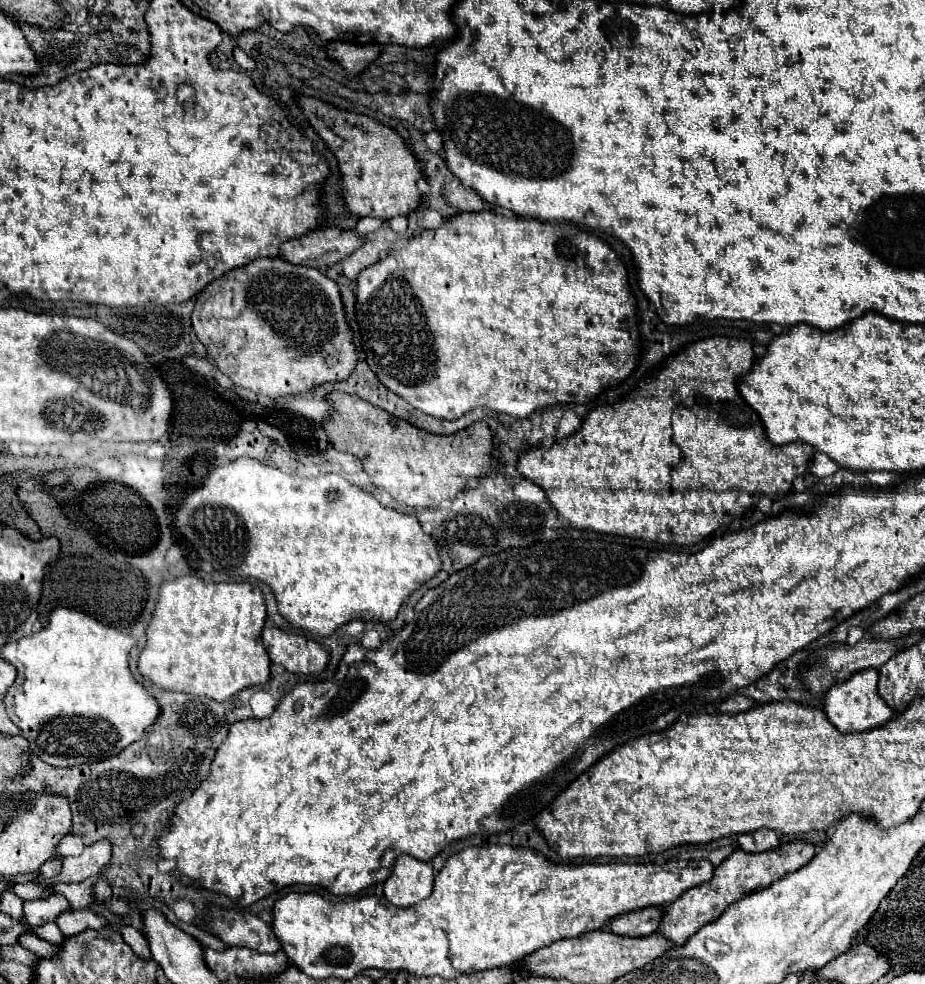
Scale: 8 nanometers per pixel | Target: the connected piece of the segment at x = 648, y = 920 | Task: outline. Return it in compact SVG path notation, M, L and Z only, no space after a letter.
M646 908L636 910L634 914L624 914L614 918L608 924L608 930L620 936L650 936L654 932L654 926L658 926L658 914L662 914L662 908Z

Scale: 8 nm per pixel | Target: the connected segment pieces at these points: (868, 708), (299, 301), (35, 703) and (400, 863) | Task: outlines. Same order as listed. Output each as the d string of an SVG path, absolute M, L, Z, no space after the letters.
M866 668L866 670L858 670L844 682L836 682L834 686L830 686L830 690L824 692L822 708L838 732L842 732L842 734L864 732L874 726L880 726L882 722L886 722L888 716L892 716L892 712L886 708L886 702L882 702L882 698L878 698L876 684L878 684L878 670Z
M258 258L242 268L230 270L224 278L214 280L212 284L208 284L198 296L196 296L196 306L192 312L192 326L196 330L198 340L208 348L210 358L214 358L216 366L236 384L242 388L248 388L256 394L264 394L270 398L280 398L280 396L298 396L298 394L306 394L306 392L314 392L318 386L328 384L328 382L340 382L346 380L358 362L358 350L354 344L354 332L346 320L346 312L344 312L344 304L342 304L342 296L340 296L340 288L338 284L328 278L326 274L322 274L316 268L306 268L306 266L294 266L290 262L284 262L280 258Z
M56 608L50 614L50 624L46 628L2 648L2 656L18 668L18 678L4 698L6 710L12 722L18 722L18 728L36 756L50 766L78 766L106 760L140 740L144 732L158 722L160 706L156 698L130 672L128 660L134 646L136 640L130 634L104 626L84 612Z
M408 854L398 856L390 876L384 882L384 898L394 906L412 906L428 898L434 884L434 868L430 862L416 860Z

